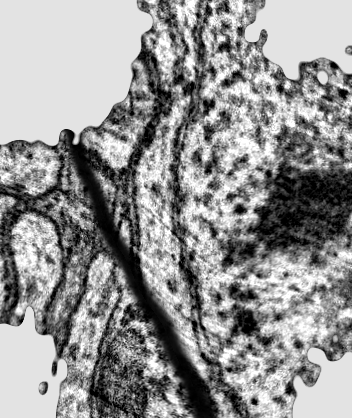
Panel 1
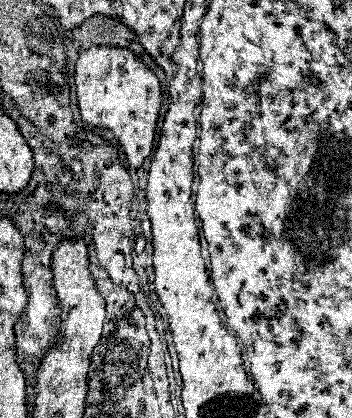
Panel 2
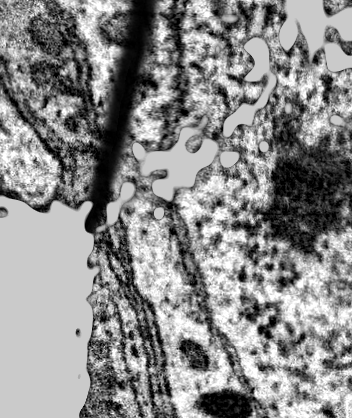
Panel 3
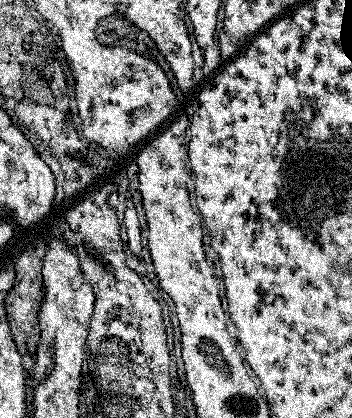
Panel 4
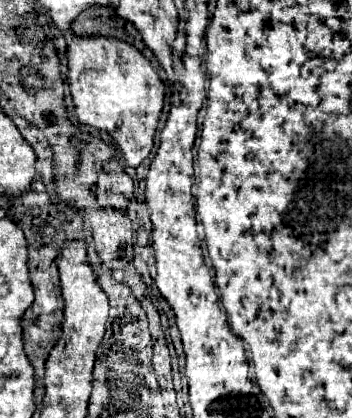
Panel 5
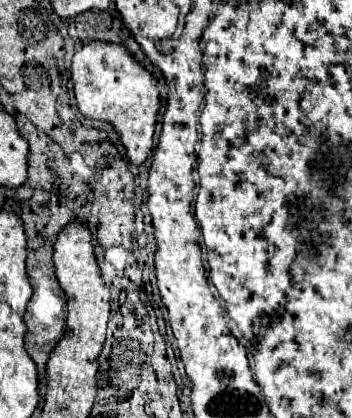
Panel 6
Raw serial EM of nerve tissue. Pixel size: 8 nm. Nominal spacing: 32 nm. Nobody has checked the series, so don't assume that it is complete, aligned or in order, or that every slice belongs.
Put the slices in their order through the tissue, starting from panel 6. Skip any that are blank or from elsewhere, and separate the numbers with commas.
6, 2, 5, 3, 4, 1

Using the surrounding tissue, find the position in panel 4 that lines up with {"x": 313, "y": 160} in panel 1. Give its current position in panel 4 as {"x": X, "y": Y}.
{"x": 313, "y": 137}

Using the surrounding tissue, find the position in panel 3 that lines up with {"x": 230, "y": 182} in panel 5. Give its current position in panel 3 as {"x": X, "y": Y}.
{"x": 216, "y": 177}

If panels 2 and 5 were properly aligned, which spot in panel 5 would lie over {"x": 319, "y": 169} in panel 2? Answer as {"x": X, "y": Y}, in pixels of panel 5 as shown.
{"x": 315, "y": 169}

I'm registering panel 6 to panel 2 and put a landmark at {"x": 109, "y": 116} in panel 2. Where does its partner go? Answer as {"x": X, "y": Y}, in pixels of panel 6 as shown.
{"x": 107, "y": 113}

